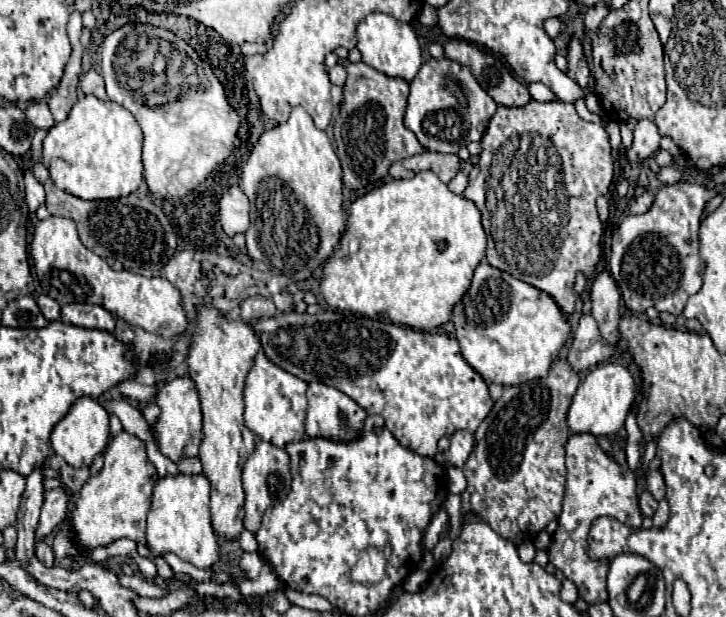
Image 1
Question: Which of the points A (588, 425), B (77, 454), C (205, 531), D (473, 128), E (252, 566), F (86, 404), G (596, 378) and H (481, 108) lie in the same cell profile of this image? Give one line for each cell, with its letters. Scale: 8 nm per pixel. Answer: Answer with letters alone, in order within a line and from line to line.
A G
B F
C
D H
E

